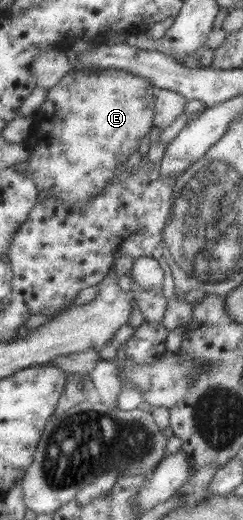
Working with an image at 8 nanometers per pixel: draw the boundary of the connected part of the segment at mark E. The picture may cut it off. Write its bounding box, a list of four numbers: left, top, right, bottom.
[23,68,156,207]

